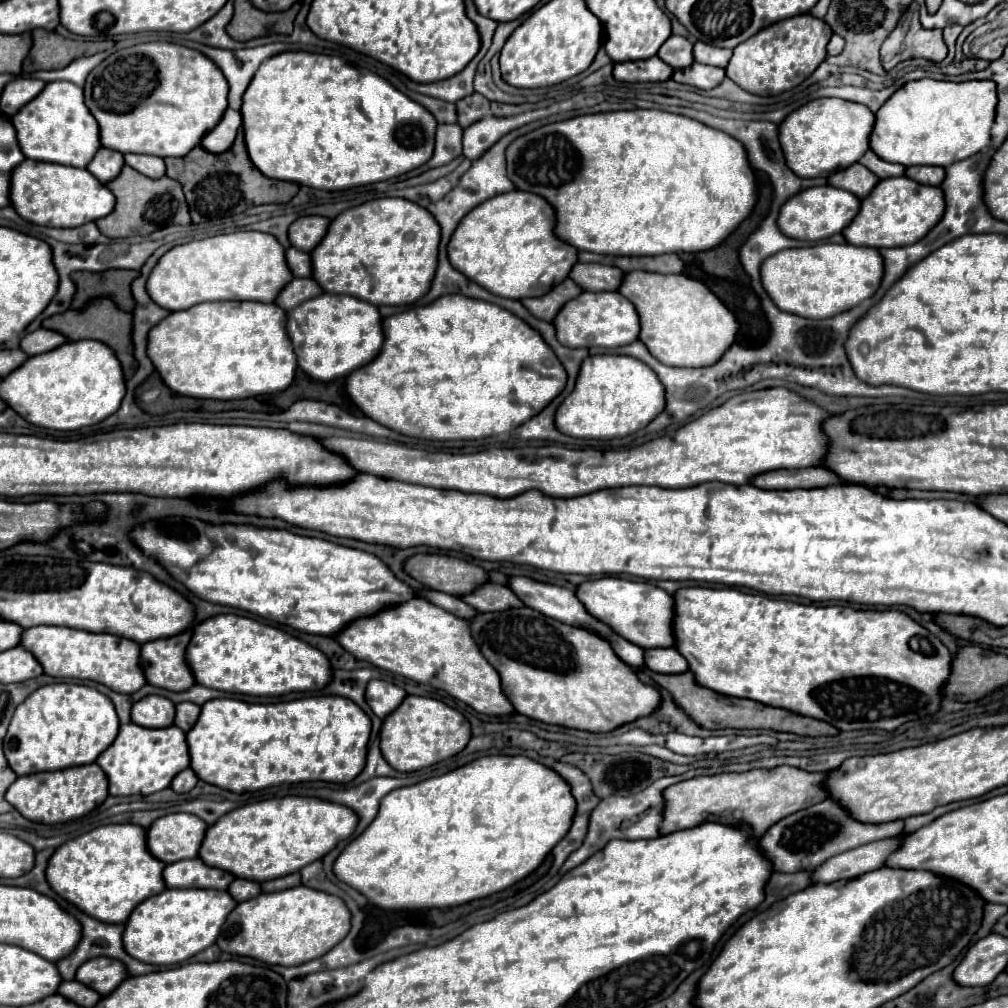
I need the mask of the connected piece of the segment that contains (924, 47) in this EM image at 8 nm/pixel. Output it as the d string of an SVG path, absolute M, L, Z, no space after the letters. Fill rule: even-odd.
M915 1L907 7L897 27L881 45L881 65L889 71L897 63L913 57L923 57L929 61L943 61L947 57L941 29L923 29L919 23L919 5Z

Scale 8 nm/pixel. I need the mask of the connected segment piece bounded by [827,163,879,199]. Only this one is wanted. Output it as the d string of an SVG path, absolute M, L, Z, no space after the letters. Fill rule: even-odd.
M853 163L851 167L829 175L827 181L829 185L851 191L855 197L863 199L871 193L871 189L877 185L879 179L871 171L867 171L867 167L861 167L861 163Z

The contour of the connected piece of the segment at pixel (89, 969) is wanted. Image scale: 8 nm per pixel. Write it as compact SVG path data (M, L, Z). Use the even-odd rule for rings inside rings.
M105 957L89 959L77 969L77 975L75 975L79 983L91 987L103 997L109 995L117 987L117 983L121 983L125 977L127 977L125 967L121 967L117 959L105 959Z

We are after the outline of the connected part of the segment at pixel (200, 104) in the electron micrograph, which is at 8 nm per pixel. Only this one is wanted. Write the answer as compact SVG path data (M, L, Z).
M155 41L115 51L85 81L85 105L99 123L101 145L119 153L183 157L225 113L229 85L211 59L183 45Z

